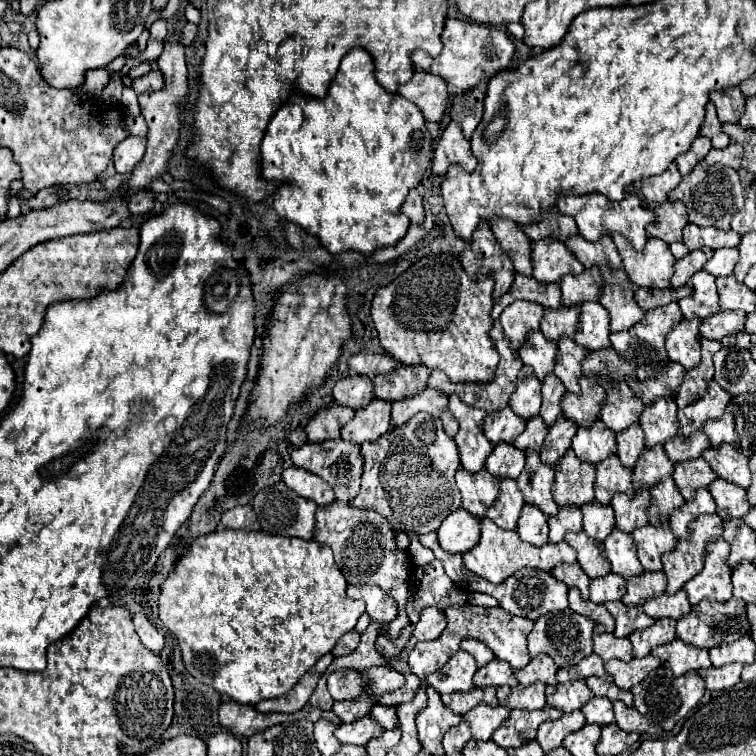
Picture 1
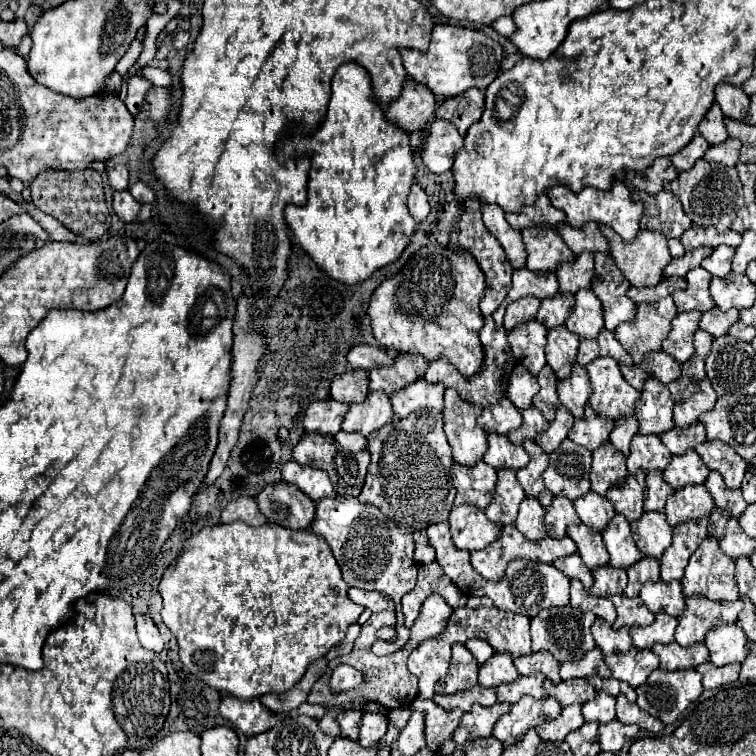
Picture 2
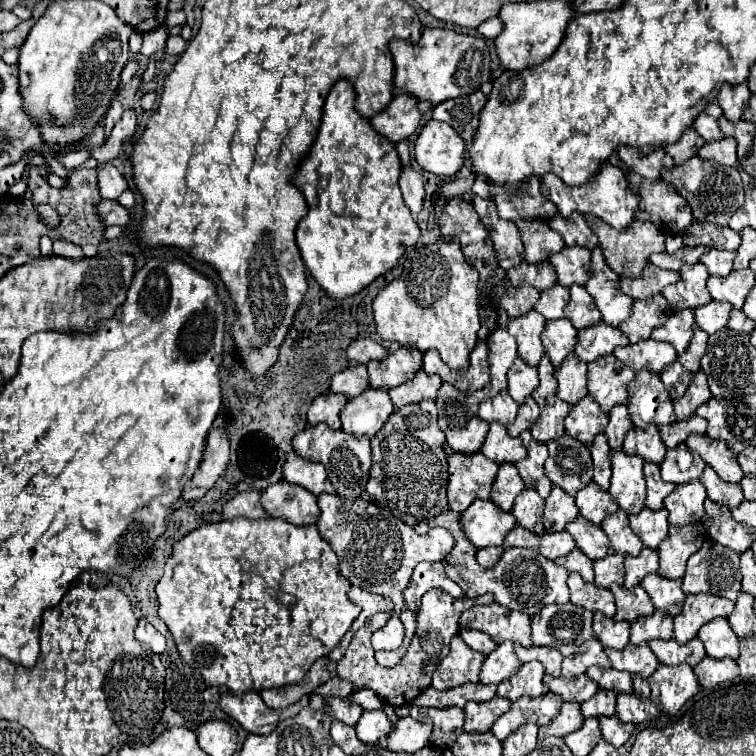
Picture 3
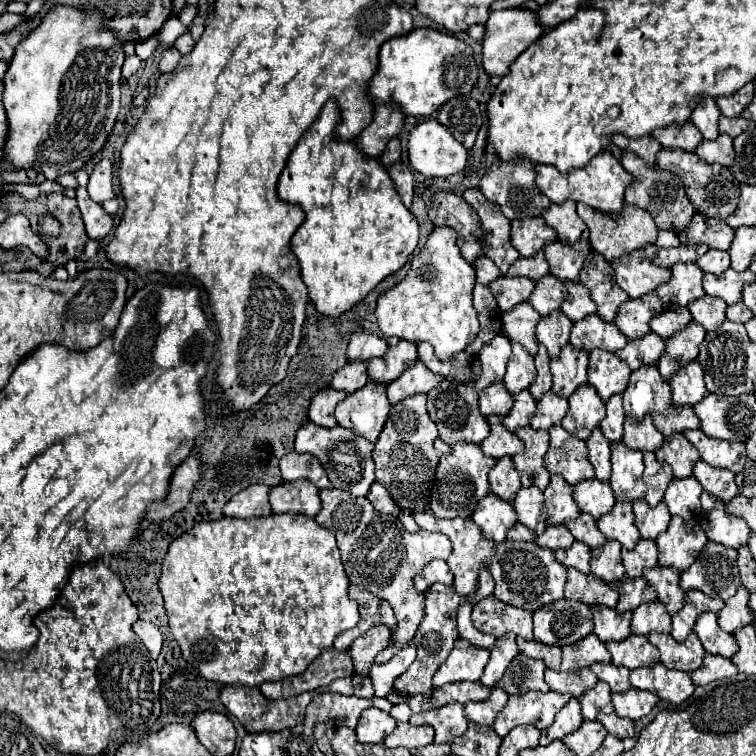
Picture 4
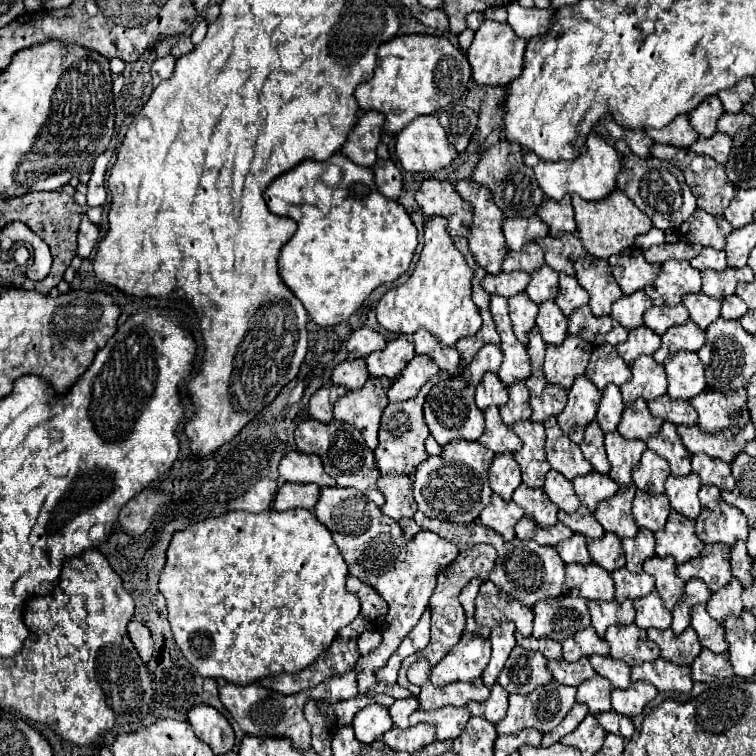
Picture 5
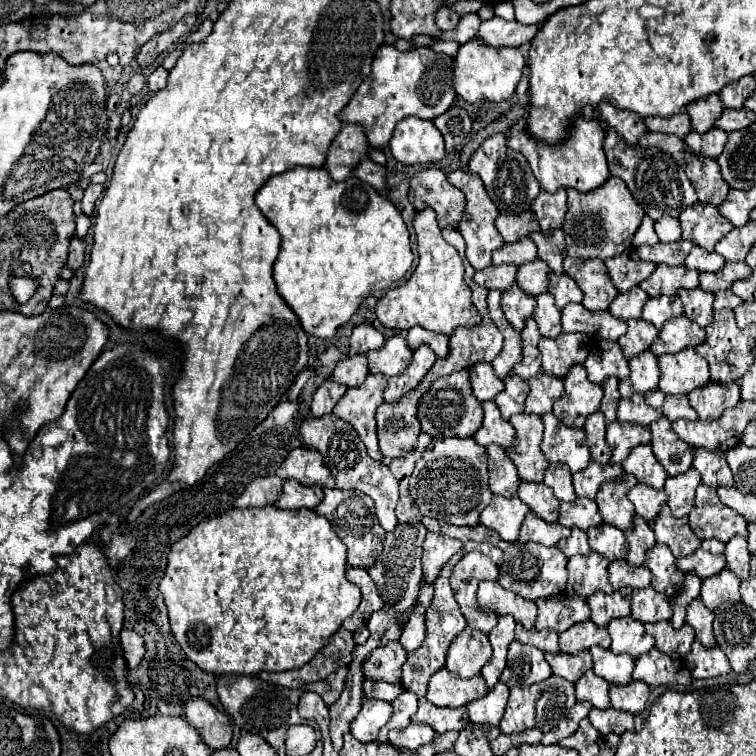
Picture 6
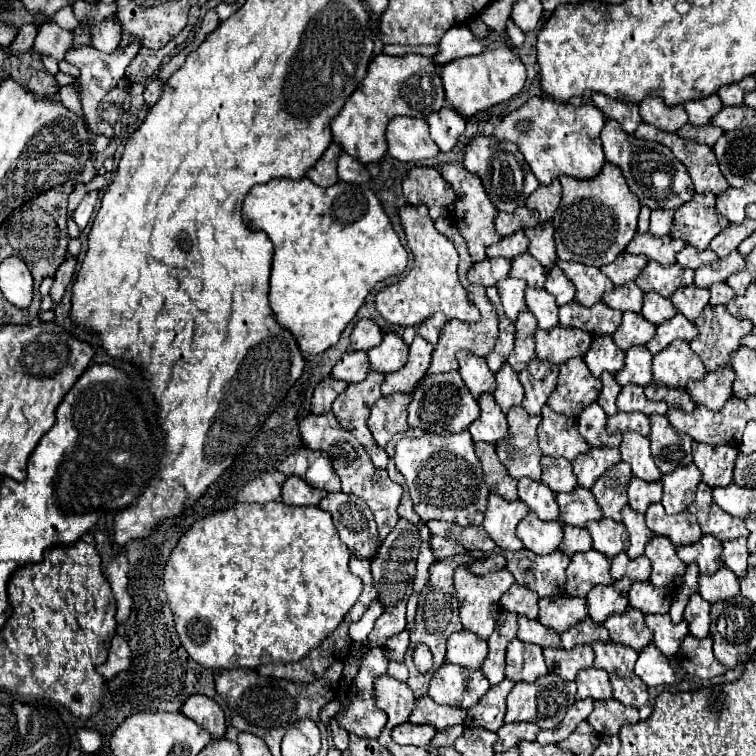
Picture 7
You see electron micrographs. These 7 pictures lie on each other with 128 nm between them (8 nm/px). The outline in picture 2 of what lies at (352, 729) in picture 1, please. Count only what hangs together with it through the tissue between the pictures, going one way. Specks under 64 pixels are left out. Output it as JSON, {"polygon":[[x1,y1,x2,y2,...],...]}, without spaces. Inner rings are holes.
{"polygon":[[342,664,334,670,330,686,332,688,356,688,360,682,362,682,360,672,356,672,356,668,352,668,352,666],[375,702,366,704,366,714,360,724,360,746,374,746,386,732,388,710],[382,713,382,714,380,714]]}

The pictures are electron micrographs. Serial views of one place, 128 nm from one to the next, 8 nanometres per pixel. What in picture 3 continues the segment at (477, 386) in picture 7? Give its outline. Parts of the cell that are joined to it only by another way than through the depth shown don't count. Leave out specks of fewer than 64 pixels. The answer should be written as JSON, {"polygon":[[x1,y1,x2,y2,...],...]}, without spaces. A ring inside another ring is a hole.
{"polygon":[[502,390,492,398,486,398,480,404,480,418,486,422,500,422,500,424,510,424,516,418,518,412,518,402,512,400,512,396]]}

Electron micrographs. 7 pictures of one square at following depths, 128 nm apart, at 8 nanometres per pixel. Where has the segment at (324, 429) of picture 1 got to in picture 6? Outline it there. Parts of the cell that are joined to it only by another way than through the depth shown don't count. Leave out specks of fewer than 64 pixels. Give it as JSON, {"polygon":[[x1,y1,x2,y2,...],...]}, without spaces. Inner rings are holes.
{"polygon":[[324,380,318,390,314,392,314,398,312,398,312,416,324,416,324,414,330,414,332,408,336,406,336,402,344,396,346,392,346,386,344,384,338,384,334,380]]}

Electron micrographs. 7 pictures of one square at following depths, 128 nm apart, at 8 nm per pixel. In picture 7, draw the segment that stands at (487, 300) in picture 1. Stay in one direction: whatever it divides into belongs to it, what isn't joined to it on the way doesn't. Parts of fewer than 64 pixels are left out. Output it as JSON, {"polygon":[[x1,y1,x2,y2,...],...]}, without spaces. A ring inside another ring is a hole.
{"polygon":[[406,204,398,210,398,218,406,234,406,244,414,256,414,264,404,280,400,280,398,284,390,284,376,294,376,306,382,318,398,326,420,324,434,312,444,312,450,320,452,318,462,322,480,320,478,308,468,300,468,292,458,282,456,274,458,252,448,238,436,232,434,222,428,216,428,208,424,208,424,204,418,206]]}

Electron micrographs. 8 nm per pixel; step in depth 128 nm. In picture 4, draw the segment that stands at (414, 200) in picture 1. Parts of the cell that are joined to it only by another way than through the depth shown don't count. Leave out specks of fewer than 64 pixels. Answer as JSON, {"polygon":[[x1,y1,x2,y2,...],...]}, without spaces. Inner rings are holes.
{"polygon":[[396,162,396,164,388,166,388,174,390,174,390,178,392,178,394,186,396,186,396,192,402,198,402,202,410,208,412,192,414,192,414,176,412,176,412,172,402,162]]}

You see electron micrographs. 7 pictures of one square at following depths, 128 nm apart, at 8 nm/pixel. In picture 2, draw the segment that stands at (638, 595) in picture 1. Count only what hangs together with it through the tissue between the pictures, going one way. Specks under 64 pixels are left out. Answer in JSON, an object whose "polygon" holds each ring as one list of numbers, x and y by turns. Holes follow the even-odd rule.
{"polygon":[[644,556,640,562,628,568,628,586,624,594,630,598,638,596,642,584,648,580,660,580,660,566,658,566,658,560,652,556]]}

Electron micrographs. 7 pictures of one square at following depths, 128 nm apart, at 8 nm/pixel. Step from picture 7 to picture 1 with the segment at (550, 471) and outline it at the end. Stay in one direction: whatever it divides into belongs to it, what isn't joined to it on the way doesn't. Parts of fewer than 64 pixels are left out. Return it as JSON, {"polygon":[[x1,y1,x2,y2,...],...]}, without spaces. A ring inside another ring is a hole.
{"polygon":[[560,506,558,514,548,516,550,542,562,542,564,534,582,530,582,512,576,506]]}

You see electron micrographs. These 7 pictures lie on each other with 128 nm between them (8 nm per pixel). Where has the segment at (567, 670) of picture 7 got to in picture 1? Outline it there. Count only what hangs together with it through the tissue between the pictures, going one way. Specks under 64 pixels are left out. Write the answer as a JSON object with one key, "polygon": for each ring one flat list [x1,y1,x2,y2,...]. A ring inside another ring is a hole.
{"polygon":[[570,680,558,686,546,686,548,704,554,708,560,708,562,712,580,710,592,698,594,698,594,692,586,686,584,680]]}

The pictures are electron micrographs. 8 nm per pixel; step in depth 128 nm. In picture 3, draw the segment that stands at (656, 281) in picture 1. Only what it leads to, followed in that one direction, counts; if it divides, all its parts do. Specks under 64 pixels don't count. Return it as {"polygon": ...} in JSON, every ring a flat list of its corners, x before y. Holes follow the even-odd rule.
{"polygon":[[584,214,588,226,600,240,600,248,604,252,604,258,608,266,620,274,620,276,640,276,640,270,644,270,644,262,648,262,648,256,652,252,662,252,664,250,664,234,650,222,640,222,632,220,632,224,624,230,612,230,608,224,604,224,598,216]]}

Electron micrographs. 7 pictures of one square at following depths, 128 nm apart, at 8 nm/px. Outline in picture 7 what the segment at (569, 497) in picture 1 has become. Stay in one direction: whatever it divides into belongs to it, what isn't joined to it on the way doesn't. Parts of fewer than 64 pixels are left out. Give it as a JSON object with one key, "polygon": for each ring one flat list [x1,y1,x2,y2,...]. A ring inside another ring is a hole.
{"polygon":[[550,406,542,408,542,422,538,426,540,450,546,456,562,456,570,462,590,446,576,428,576,418,554,412]]}

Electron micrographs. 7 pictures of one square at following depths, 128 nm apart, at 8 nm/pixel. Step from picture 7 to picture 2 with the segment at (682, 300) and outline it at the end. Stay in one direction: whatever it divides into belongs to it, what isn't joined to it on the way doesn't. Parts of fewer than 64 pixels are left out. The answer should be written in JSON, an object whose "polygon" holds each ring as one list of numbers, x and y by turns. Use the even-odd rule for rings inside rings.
{"polygon":[[714,306,712,310,704,312,702,314,702,320,700,320,700,328,706,330,708,334,712,336,722,336,728,332,730,324,734,324,738,318,738,310,736,308,730,308,730,310,720,310,718,306]]}

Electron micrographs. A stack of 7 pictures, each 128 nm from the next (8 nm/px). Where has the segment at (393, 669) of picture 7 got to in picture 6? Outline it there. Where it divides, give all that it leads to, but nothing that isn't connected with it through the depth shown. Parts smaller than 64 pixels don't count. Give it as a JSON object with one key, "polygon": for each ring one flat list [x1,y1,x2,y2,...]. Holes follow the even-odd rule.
{"polygon":[[364,680,364,688,366,688,366,696,374,696,378,700,396,700,396,696,400,696,400,692,404,690,400,684,390,684,386,680]]}

